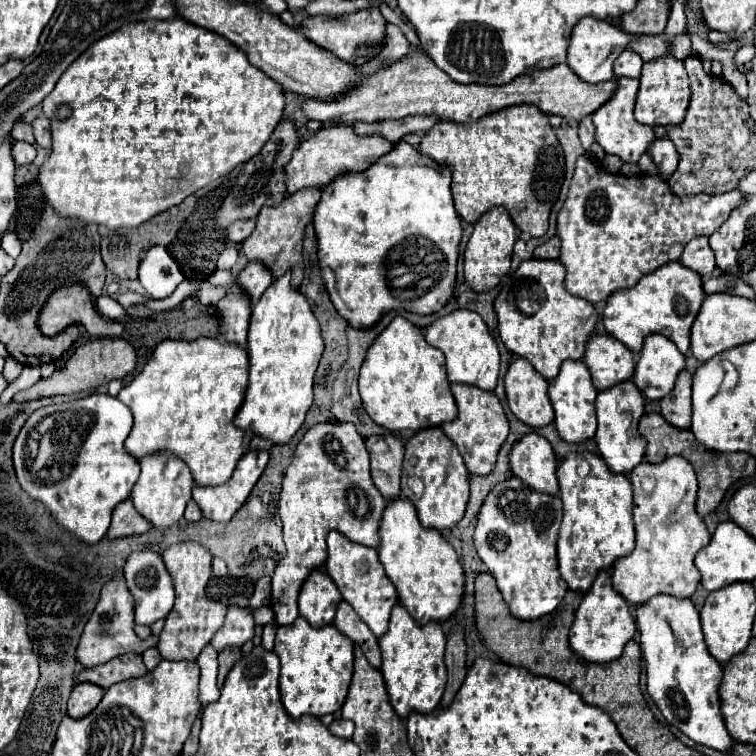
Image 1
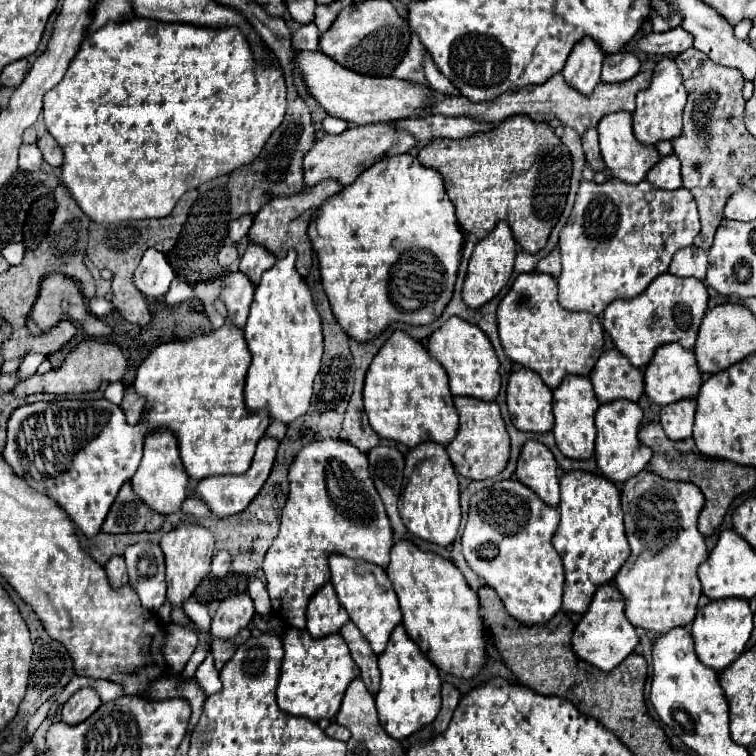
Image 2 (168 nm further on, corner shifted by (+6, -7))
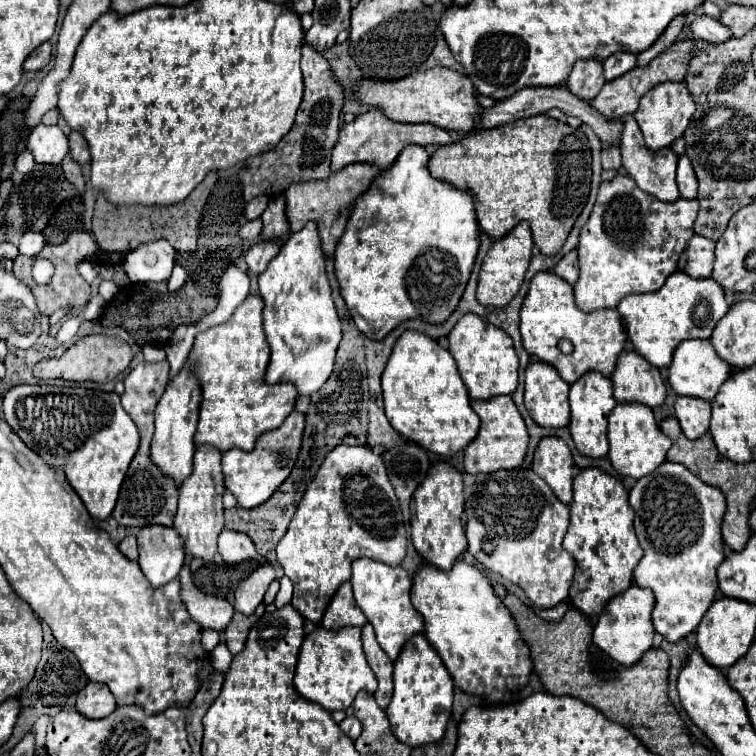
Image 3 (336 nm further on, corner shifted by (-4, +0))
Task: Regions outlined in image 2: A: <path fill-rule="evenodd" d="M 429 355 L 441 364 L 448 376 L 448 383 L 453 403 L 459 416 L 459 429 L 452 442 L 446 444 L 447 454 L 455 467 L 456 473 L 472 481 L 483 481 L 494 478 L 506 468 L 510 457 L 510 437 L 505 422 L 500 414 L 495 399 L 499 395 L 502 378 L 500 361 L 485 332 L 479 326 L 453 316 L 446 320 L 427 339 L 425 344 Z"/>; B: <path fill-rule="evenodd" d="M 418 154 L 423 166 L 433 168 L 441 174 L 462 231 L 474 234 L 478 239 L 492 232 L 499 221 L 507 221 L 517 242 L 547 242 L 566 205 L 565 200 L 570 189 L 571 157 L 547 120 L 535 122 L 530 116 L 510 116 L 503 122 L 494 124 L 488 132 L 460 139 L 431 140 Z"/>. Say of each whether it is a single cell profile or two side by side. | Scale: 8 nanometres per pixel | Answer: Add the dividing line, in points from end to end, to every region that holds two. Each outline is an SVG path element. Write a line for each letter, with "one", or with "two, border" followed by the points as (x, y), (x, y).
A: two, border (453, 397), (455, 395), (468, 395), (471, 398), (494, 401)
B: one

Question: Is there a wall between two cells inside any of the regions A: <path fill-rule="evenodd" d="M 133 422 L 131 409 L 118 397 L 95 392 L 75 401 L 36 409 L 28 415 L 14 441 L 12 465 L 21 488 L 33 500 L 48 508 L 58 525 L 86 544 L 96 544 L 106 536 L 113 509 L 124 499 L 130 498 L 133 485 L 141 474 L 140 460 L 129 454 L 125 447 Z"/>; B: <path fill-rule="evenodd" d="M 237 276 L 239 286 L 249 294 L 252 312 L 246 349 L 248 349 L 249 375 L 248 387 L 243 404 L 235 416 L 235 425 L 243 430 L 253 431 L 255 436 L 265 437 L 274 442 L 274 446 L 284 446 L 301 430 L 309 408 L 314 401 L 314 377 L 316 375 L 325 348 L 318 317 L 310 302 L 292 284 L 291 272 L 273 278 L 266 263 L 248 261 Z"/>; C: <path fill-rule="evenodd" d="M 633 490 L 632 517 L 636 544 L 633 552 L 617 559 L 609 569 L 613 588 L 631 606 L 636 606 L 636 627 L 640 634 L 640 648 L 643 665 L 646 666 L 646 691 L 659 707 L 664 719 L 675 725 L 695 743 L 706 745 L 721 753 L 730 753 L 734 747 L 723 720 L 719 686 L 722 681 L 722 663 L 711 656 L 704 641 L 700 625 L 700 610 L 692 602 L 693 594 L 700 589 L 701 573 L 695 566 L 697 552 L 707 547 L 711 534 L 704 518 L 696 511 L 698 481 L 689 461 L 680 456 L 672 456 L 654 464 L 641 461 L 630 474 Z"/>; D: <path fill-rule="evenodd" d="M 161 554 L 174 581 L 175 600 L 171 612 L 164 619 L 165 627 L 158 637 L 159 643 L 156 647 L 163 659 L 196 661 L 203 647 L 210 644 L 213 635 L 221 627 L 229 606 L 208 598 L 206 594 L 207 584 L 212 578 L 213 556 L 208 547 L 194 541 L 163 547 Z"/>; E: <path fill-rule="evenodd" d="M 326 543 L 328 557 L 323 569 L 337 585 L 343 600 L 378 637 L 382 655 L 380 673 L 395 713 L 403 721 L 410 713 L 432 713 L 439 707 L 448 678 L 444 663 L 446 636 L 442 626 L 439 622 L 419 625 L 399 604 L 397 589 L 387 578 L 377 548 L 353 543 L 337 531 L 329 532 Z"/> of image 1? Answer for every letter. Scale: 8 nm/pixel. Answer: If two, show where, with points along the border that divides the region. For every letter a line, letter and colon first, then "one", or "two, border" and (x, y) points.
A: one
B: two, border (274, 278), (262, 292), (254, 305)
C: two, border (691, 600), (661, 593), (636, 606)
D: one
E: two, border (398, 603), (391, 610), (387, 630), (378, 638)

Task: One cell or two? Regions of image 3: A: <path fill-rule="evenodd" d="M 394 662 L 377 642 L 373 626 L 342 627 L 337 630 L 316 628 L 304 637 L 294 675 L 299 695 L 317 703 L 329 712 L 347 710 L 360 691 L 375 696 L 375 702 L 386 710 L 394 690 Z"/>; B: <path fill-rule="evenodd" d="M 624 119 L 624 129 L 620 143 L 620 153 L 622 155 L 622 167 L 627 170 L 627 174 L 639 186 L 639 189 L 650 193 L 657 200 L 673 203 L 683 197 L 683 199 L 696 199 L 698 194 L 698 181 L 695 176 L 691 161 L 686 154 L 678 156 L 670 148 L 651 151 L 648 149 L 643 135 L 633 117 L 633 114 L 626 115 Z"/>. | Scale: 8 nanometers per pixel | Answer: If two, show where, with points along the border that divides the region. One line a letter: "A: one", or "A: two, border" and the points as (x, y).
A: two, border (360, 628), (362, 649), (377, 682), (374, 694)
B: two, border (679, 156), (675, 170), (675, 180), (680, 196)

